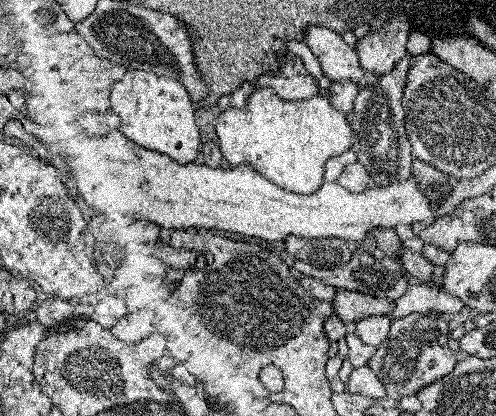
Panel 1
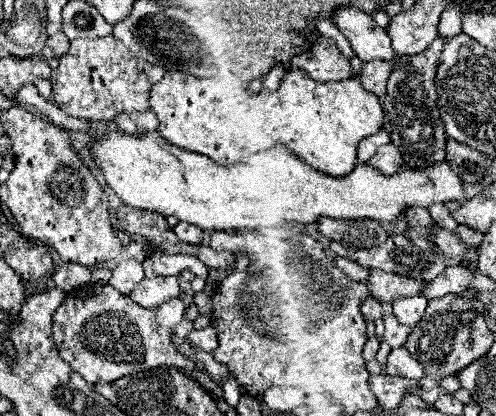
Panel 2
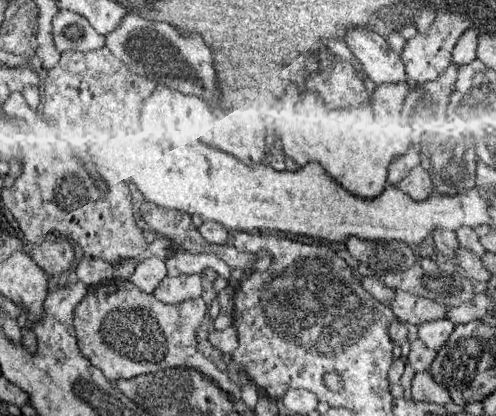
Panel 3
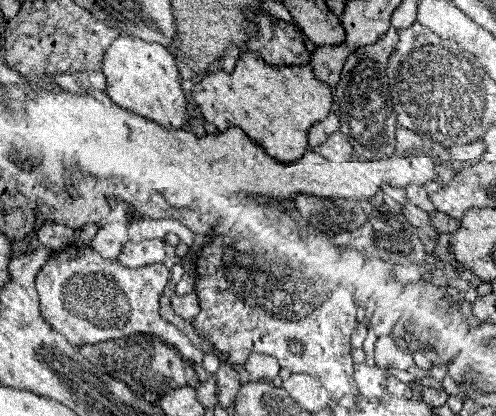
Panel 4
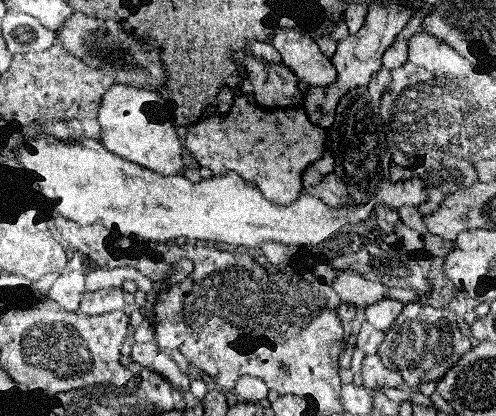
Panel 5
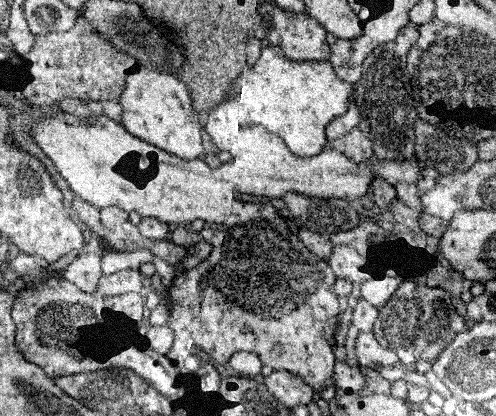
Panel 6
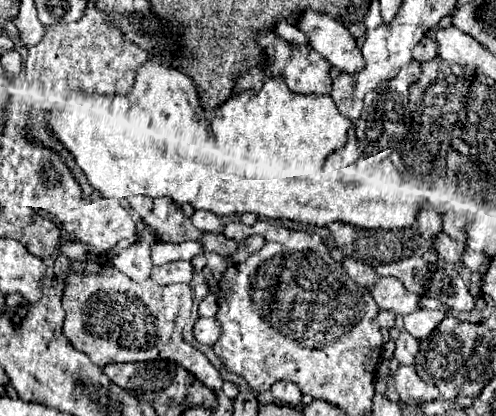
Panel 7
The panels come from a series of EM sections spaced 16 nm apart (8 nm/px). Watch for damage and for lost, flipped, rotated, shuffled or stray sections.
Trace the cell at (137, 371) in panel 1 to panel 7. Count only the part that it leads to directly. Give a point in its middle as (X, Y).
(117, 322)

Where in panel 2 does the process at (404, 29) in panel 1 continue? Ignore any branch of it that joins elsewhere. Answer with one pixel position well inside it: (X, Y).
(412, 33)

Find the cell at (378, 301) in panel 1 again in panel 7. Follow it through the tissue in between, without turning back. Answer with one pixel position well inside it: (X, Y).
(389, 294)

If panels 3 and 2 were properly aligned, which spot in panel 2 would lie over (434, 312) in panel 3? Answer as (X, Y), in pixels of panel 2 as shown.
(408, 288)

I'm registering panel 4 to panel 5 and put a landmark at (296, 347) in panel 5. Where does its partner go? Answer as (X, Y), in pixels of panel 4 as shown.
(309, 326)

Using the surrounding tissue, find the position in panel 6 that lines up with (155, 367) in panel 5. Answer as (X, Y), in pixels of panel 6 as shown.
(144, 372)

